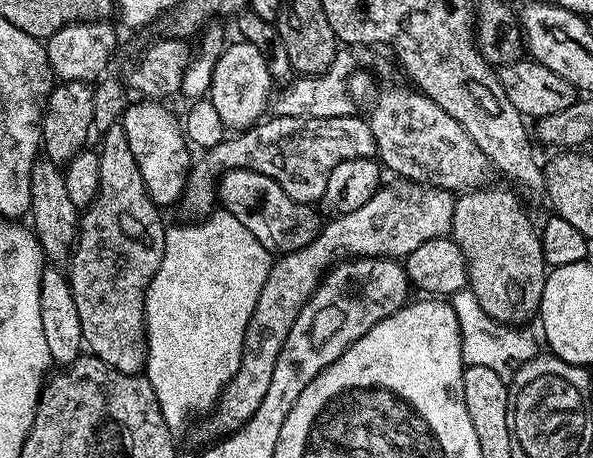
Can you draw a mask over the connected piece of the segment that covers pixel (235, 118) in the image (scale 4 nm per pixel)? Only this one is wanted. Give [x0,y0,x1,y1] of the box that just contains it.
[209,42,273,130]

